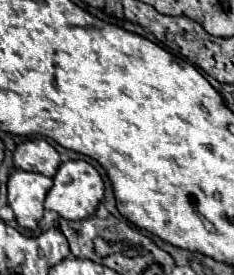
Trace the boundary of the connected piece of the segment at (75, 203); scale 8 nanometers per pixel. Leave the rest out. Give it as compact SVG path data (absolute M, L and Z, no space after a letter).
M69 160L59 166L55 178L53 178L53 188L47 192L45 198L45 210L57 212L65 220L85 220L91 218L103 200L103 180L101 174L85 160Z

